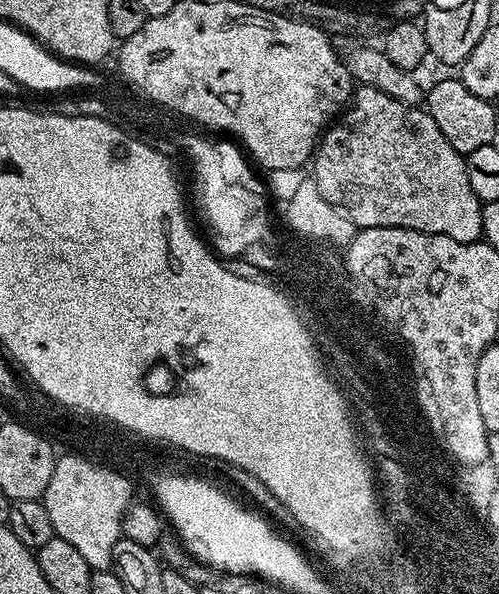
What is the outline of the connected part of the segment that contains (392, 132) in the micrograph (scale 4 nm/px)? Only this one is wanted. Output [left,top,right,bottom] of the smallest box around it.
[312,86,482,243]

